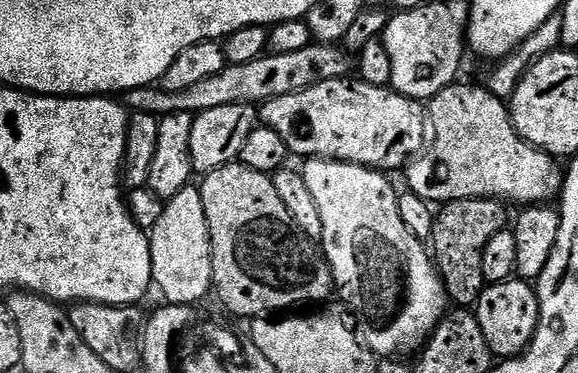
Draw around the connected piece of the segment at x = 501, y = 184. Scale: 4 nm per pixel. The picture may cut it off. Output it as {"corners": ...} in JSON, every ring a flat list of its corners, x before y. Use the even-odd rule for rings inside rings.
{"corners":[[460,84,447,85,427,102,430,144,408,162,407,188,433,203,461,201,471,197,495,197,508,203,521,201,519,204,524,207,551,202,562,188,562,169,556,166,559,165,557,158,551,153,543,153,518,136,516,128,512,125,509,106,501,98,495,97,483,84]]}

